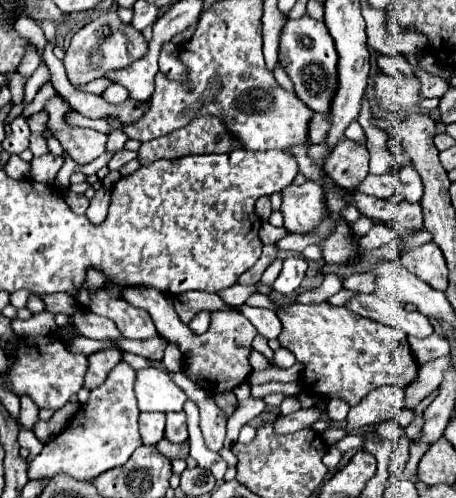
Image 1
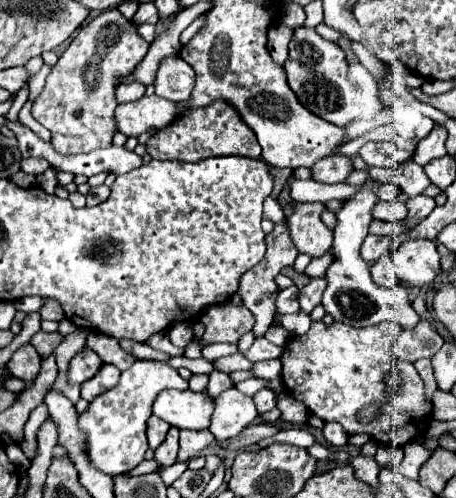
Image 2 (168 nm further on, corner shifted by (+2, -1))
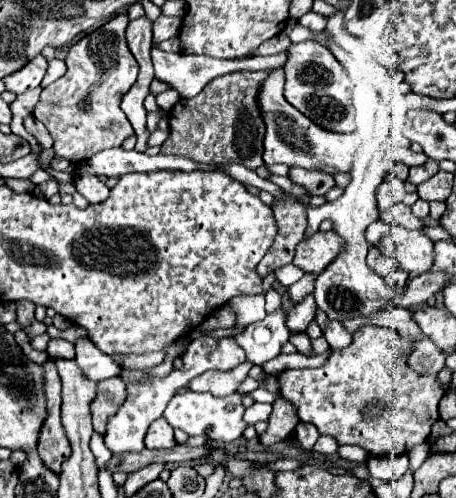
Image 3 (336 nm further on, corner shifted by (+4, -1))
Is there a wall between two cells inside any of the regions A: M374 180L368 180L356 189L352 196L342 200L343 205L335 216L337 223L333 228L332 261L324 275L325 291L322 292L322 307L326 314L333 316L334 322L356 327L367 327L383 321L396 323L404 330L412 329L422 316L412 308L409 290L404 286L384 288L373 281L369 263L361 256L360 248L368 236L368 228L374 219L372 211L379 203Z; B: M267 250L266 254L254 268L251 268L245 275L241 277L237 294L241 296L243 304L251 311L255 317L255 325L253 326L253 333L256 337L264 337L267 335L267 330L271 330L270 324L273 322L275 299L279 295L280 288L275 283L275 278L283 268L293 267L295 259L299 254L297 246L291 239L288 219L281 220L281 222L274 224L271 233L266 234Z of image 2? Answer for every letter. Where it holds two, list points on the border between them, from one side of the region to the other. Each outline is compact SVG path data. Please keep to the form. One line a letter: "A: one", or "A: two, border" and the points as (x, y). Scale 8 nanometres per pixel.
A: one
B: one

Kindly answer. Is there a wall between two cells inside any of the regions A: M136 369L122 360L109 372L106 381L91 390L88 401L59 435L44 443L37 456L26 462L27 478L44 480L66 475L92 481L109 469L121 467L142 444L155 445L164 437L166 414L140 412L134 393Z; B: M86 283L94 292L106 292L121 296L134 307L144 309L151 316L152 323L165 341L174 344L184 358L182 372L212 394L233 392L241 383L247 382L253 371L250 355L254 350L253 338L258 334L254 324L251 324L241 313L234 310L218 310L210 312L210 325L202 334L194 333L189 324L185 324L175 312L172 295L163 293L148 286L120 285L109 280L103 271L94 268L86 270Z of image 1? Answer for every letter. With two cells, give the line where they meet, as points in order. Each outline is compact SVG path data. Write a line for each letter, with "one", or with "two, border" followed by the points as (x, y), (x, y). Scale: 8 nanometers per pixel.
A: two, border (140, 412), (137, 418), (137, 430), (142, 443)
B: one

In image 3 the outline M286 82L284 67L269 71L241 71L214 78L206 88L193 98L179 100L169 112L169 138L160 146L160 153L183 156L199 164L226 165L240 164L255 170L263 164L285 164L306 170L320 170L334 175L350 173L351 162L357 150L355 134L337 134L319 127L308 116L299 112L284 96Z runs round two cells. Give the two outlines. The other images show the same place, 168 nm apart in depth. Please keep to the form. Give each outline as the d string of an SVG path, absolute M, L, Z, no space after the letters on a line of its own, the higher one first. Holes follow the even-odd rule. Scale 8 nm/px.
M284 67L272 68L268 76L259 85L257 103L265 125L264 151L262 154L267 167L273 164L285 164L306 170L320 170L334 175L340 172L350 173L351 162L357 150L355 134L337 134L319 127L308 116L299 112L284 96L286 82Z
M241 71L214 78L206 88L193 98L179 100L169 112L169 138L160 146L160 153L183 156L199 164L226 165L240 164L255 170L263 166L265 125L257 103L259 85L268 76L268 71Z

